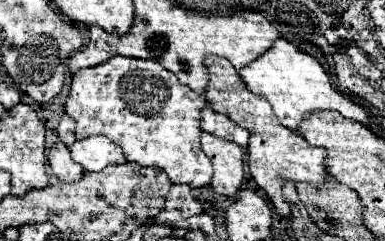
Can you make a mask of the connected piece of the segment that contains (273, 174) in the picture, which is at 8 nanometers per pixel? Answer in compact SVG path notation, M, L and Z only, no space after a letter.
M207 57L205 65L209 67L209 87L205 91L207 103L213 107L213 111L227 115L231 121L235 121L239 127L245 127L251 133L249 147L247 147L249 151L247 163L249 163L251 177L267 193L275 211L281 217L291 219L291 203L285 201L281 195L285 181L311 183L311 185L327 183L329 179L325 167L327 151L323 151L321 147L311 147L299 133L283 127L275 117L271 103L267 103L267 99L263 99L261 95L251 95L251 91L243 87L237 69L227 59Z

